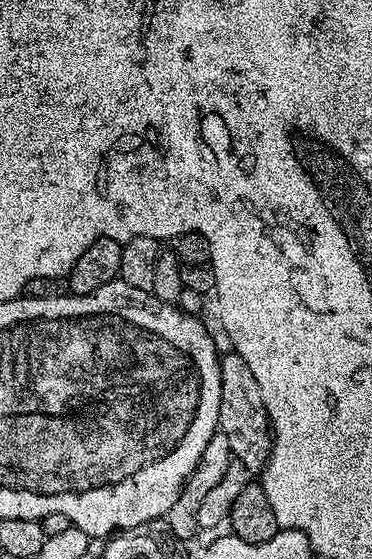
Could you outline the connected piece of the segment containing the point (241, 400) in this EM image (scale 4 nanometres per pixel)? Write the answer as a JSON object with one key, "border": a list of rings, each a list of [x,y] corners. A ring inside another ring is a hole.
{"border":[[[225,351],[220,358],[222,374],[222,402],[220,403],[219,431],[230,438],[230,448],[235,460],[246,466],[249,474],[263,473],[272,453],[272,426],[268,423],[266,406],[262,402],[262,390],[250,372],[250,366],[242,362],[237,352]]]}

